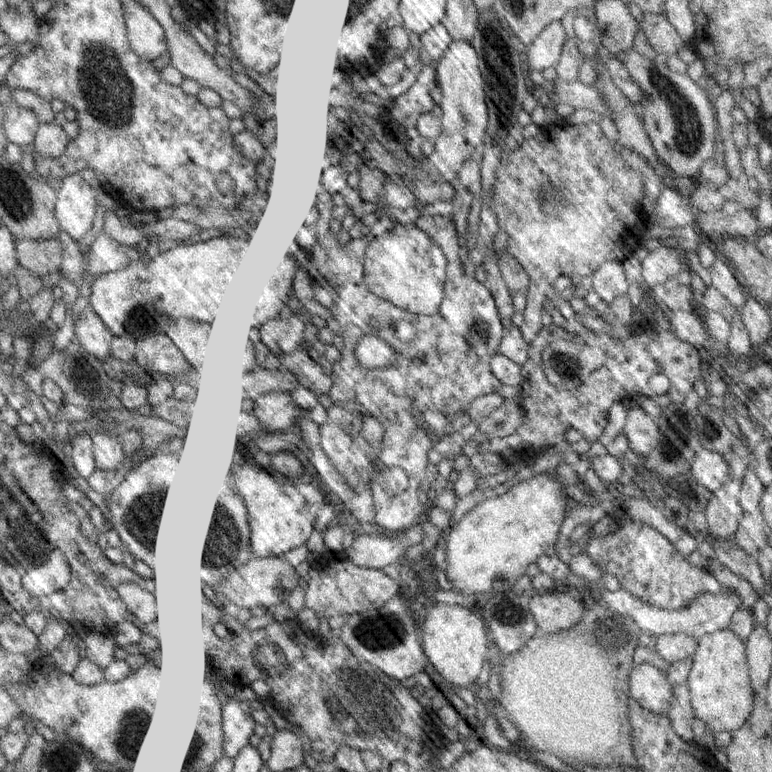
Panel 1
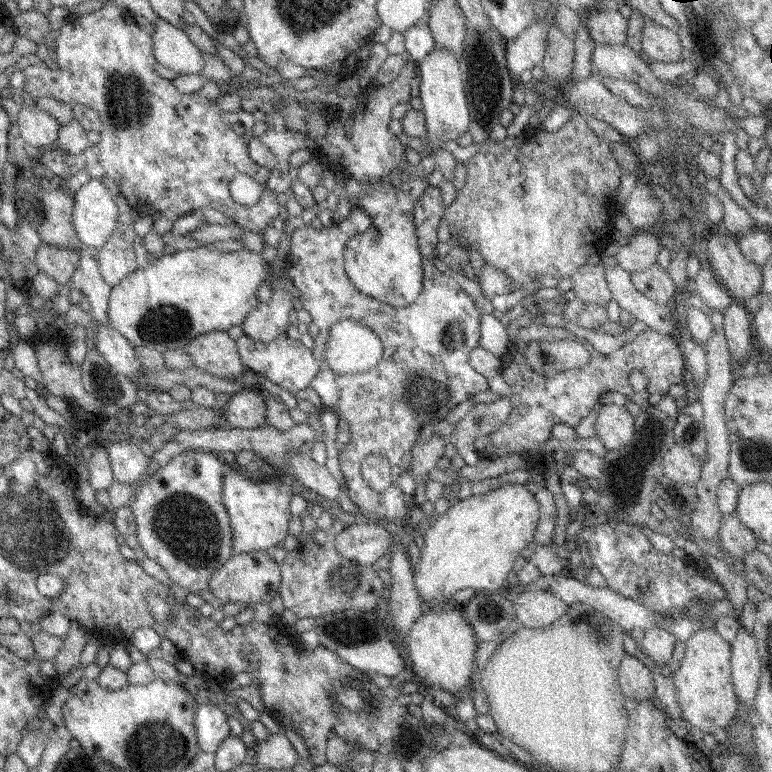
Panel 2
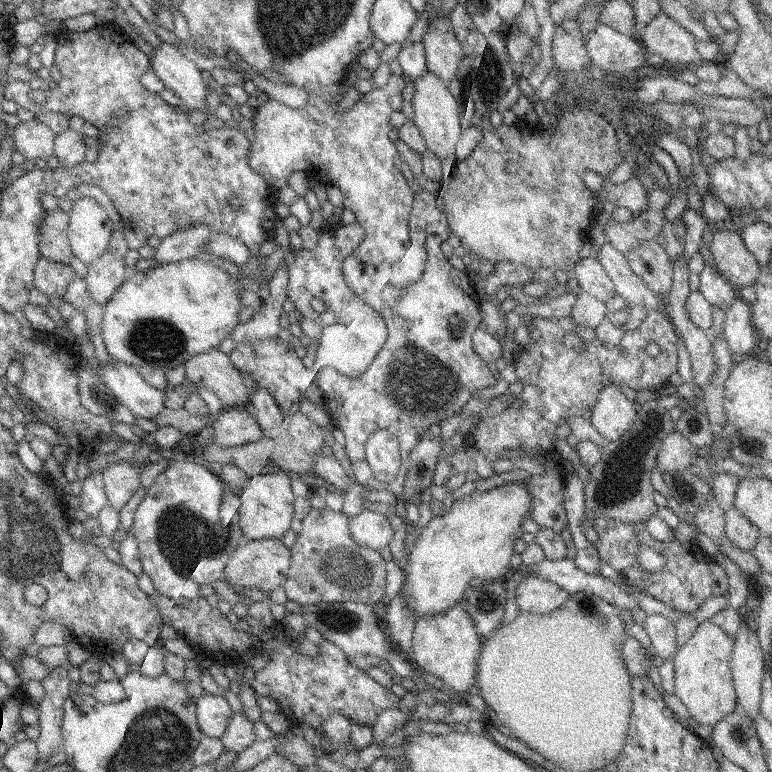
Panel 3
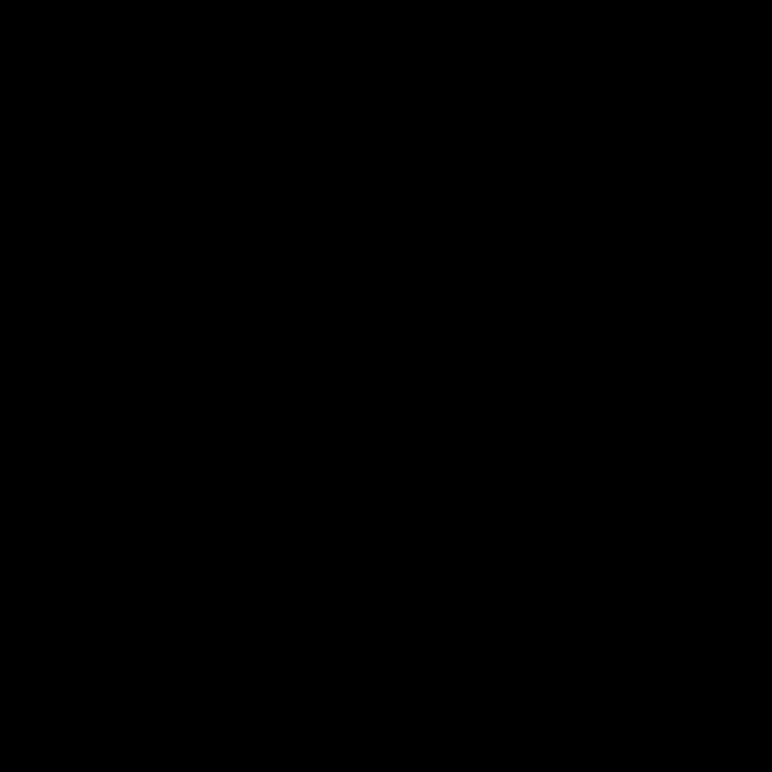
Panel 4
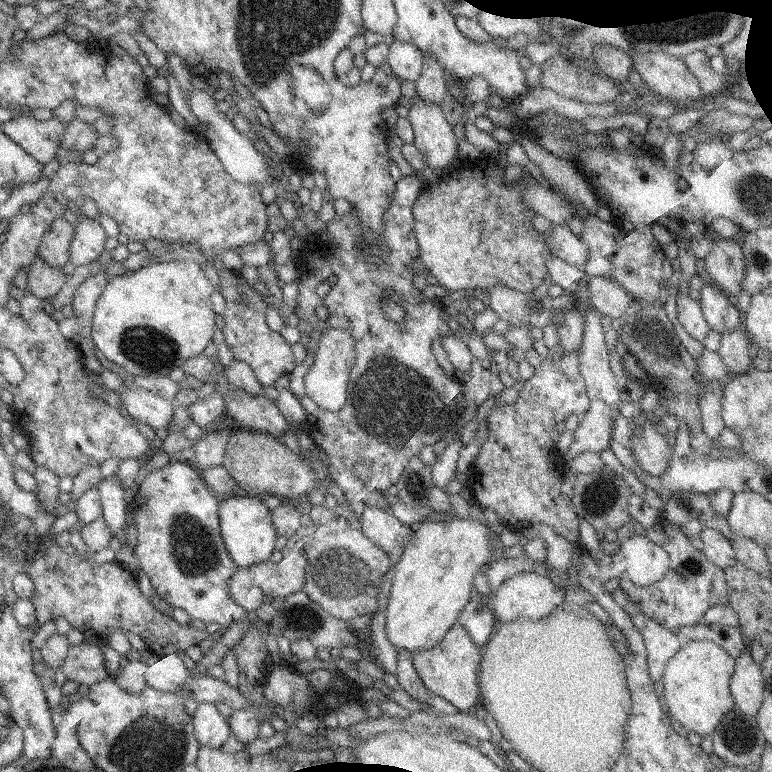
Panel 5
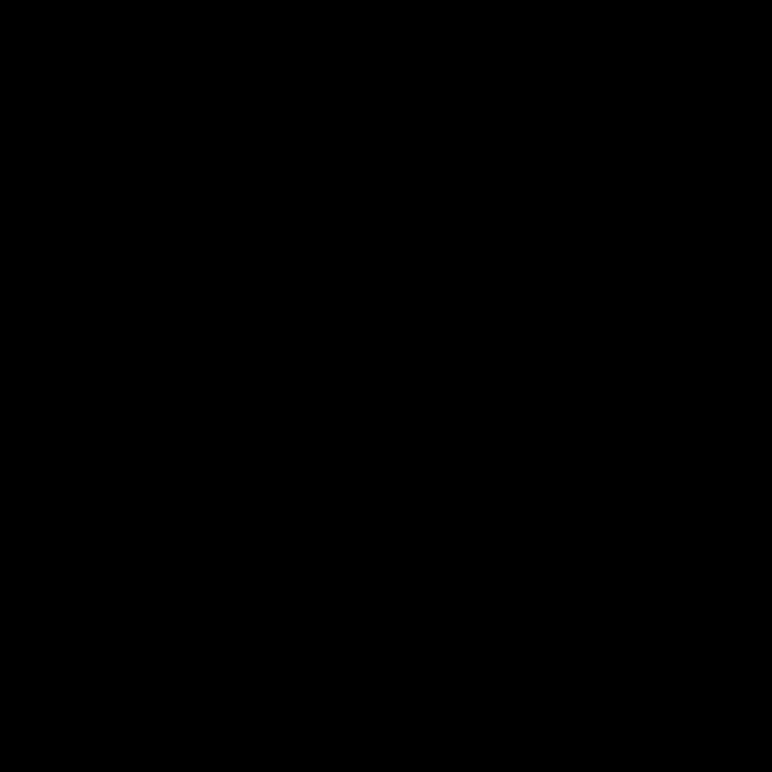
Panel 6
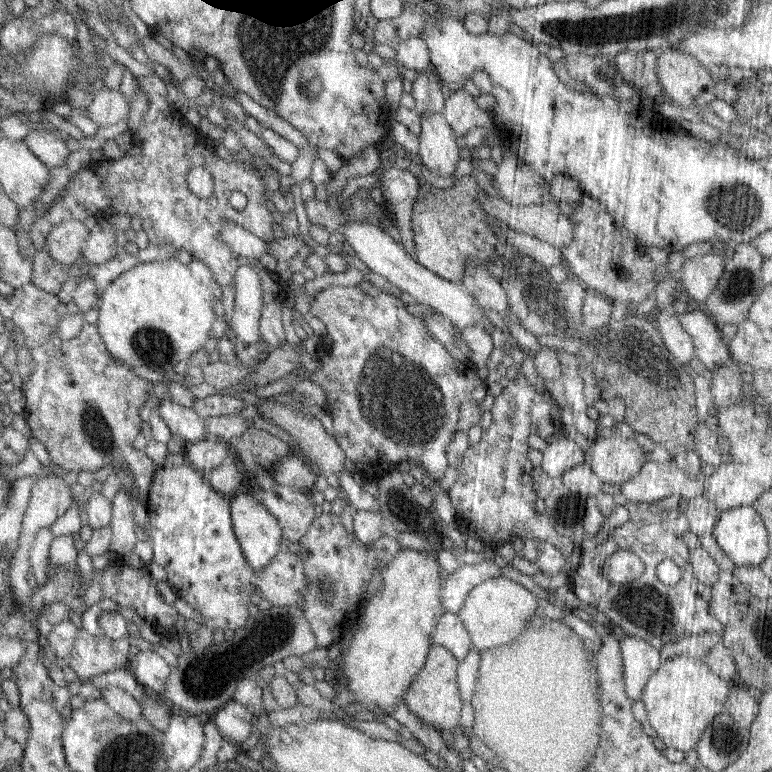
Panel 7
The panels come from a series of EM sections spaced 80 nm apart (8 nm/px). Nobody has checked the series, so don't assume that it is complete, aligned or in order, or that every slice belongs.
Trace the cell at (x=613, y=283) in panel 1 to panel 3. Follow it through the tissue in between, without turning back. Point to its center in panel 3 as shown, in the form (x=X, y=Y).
(x=592, y=279)

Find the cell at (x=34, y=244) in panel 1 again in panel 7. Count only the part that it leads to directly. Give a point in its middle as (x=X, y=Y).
(x=48, y=276)

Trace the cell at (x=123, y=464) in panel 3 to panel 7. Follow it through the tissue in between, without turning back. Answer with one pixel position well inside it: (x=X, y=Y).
(x=121, y=519)

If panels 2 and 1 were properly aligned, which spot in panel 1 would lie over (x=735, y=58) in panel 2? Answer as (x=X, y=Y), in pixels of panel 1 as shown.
(x=741, y=59)

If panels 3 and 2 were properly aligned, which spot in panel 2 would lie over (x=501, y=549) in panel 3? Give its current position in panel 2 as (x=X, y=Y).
(x=495, y=561)

